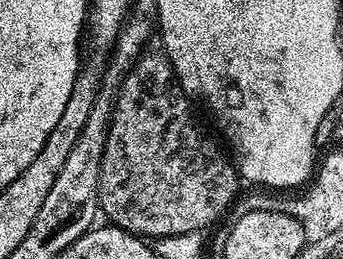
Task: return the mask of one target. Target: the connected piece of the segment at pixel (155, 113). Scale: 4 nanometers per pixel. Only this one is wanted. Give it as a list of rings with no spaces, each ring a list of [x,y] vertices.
[[[159,49],[151,50],[144,50],[131,71],[123,76],[123,86],[111,109],[105,153],[99,166],[99,205],[102,214],[107,214],[114,226],[154,241],[181,233],[206,232],[207,226],[222,220],[236,202],[241,179],[232,160],[228,156],[226,159],[215,148],[214,141],[199,128],[195,120],[196,108],[175,78],[175,70],[166,54]]]

